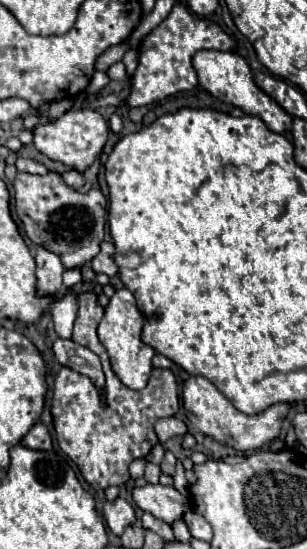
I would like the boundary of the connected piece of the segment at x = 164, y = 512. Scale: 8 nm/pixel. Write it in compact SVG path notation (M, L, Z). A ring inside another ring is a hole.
M144 485L144 487L136 487L132 491L136 505L154 515L156 519L162 519L164 523L172 525L174 521L182 519L182 513L188 505L188 499L184 495L180 495L172 485Z

